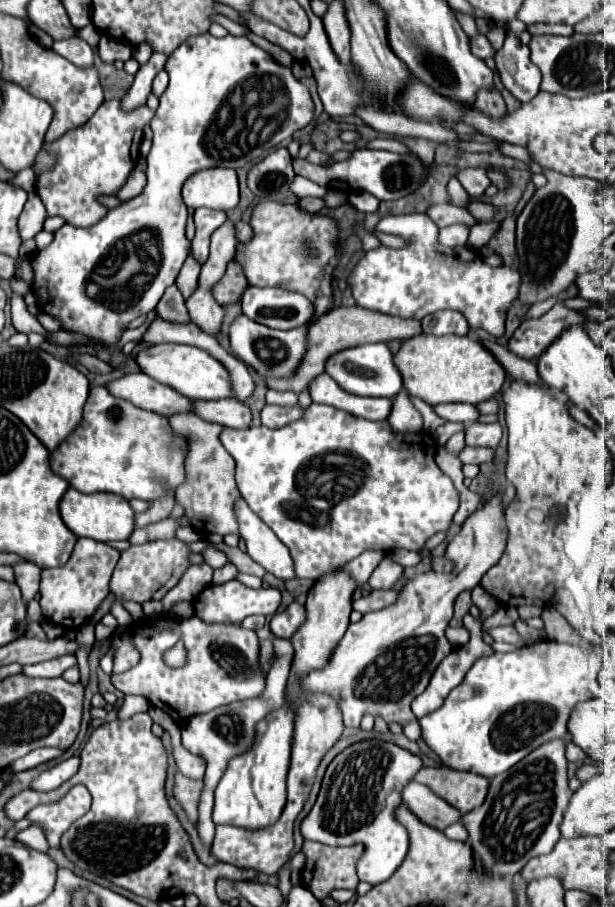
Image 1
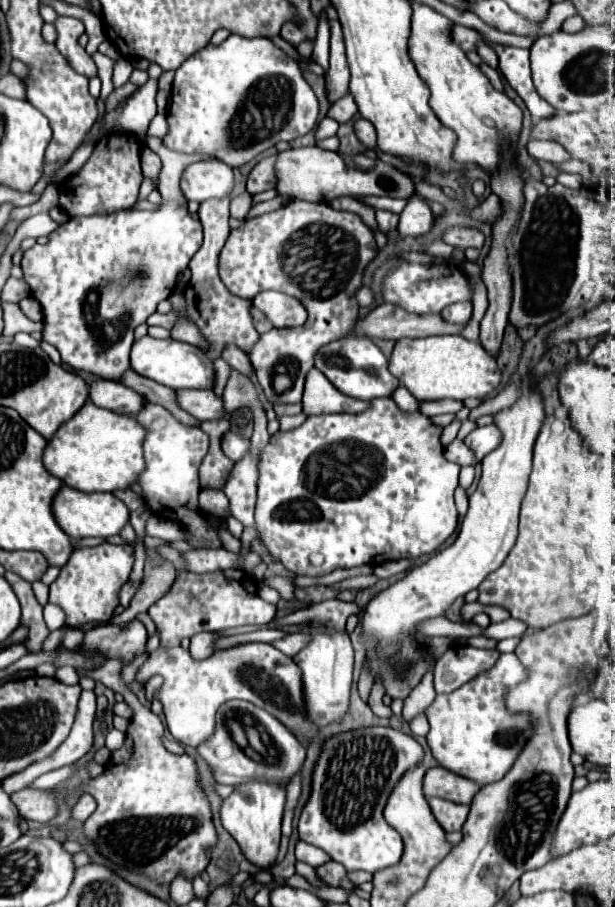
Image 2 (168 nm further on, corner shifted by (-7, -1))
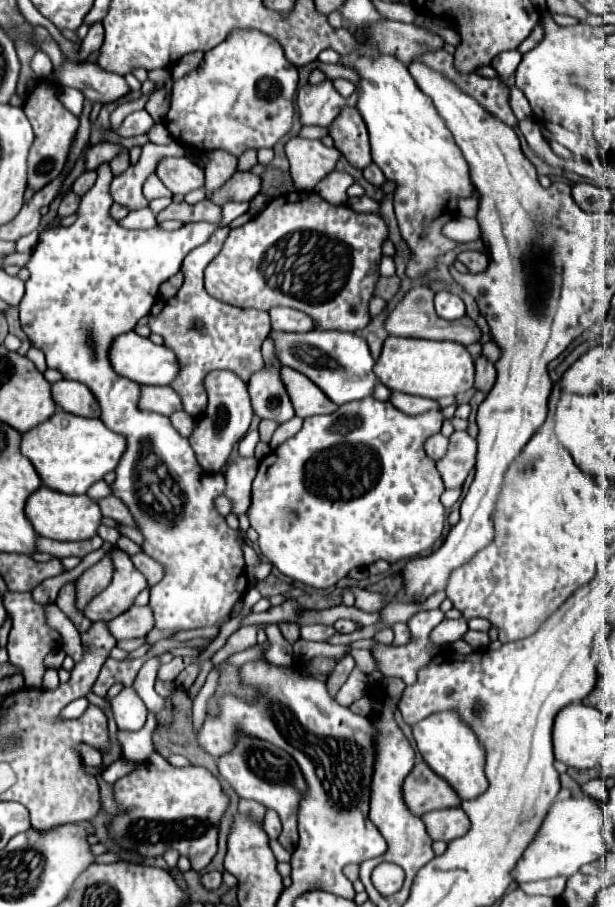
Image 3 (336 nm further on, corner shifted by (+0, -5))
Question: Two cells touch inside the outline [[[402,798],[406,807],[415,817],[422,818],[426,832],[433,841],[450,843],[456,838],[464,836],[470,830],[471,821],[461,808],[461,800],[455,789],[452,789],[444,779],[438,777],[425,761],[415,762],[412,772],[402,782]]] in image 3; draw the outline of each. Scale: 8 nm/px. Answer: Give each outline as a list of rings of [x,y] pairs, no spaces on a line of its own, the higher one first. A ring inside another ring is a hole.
[[[425,761],[415,762],[412,772],[402,782],[402,798],[415,817],[434,810],[461,806],[455,789],[438,777]]]
[[[461,806],[430,811],[421,818],[431,840],[446,844],[464,836],[471,827],[471,821]]]

